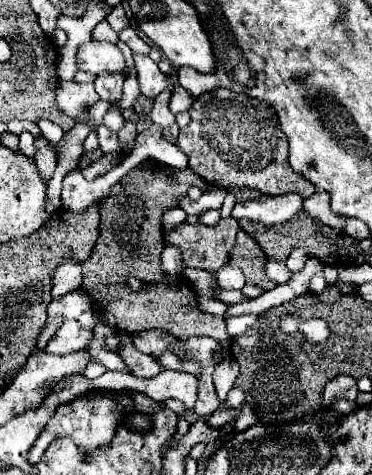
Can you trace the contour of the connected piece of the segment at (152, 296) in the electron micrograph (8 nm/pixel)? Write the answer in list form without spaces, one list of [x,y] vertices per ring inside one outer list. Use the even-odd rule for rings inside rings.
[[[150,164],[148,168],[142,168],[142,166],[132,168],[128,172],[128,176],[122,180],[122,192],[118,196],[106,196],[98,204],[98,208],[100,208],[100,236],[98,236],[98,242],[96,242],[90,258],[82,262],[82,288],[94,296],[94,300],[96,300],[94,312],[96,314],[114,312],[116,326],[122,332],[138,334],[138,332],[146,332],[146,330],[166,330],[166,332],[178,336],[180,340],[184,340],[184,336],[210,336],[218,342],[232,342],[232,336],[226,330],[226,320],[222,316],[214,316],[214,314],[200,310],[198,296],[192,286],[188,288],[188,282],[184,276],[178,278],[178,276],[166,276],[160,272],[160,252],[164,248],[164,244],[160,240],[162,214],[166,210],[176,208],[178,198],[186,196],[190,186],[198,186],[200,190],[206,190],[208,182],[202,180],[196,172],[192,172],[192,168],[178,170],[178,168],[172,168],[166,164]],[[130,274],[148,282],[148,288],[142,292],[130,292],[126,288],[126,278]]]

